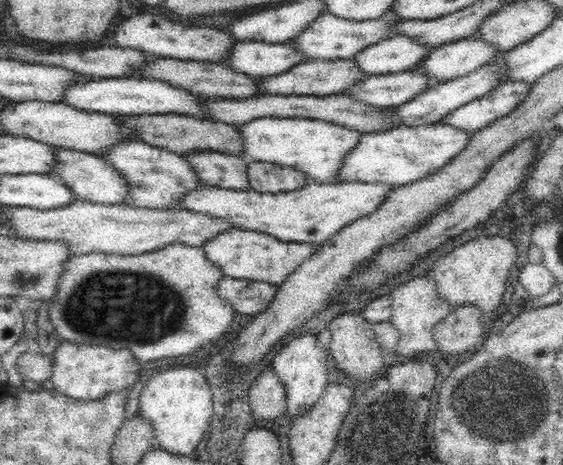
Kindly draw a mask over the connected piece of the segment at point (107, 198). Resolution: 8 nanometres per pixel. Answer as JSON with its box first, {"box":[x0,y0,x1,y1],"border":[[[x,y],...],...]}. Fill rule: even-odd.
{"box":[52,147,131,204],"border":[[[60,147],[58,150],[58,161],[60,165],[52,172],[55,177],[61,177],[77,196],[78,199],[90,200],[98,204],[126,204],[131,192],[129,192],[129,184],[123,177],[123,174],[114,168],[108,159],[104,156],[95,156],[88,152],[81,152],[76,150],[69,150]]]}

